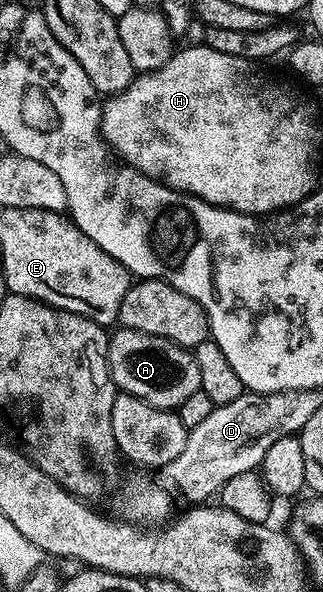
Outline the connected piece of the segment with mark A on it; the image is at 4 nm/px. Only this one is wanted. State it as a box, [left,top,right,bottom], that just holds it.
[108,327,200,411]

